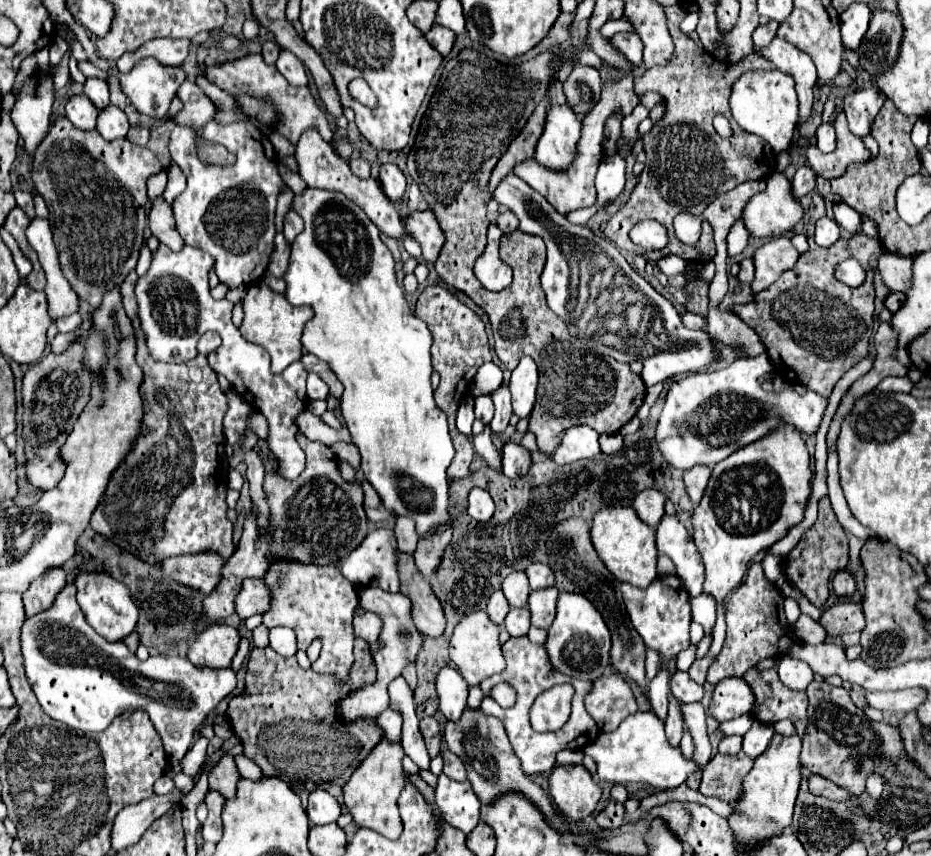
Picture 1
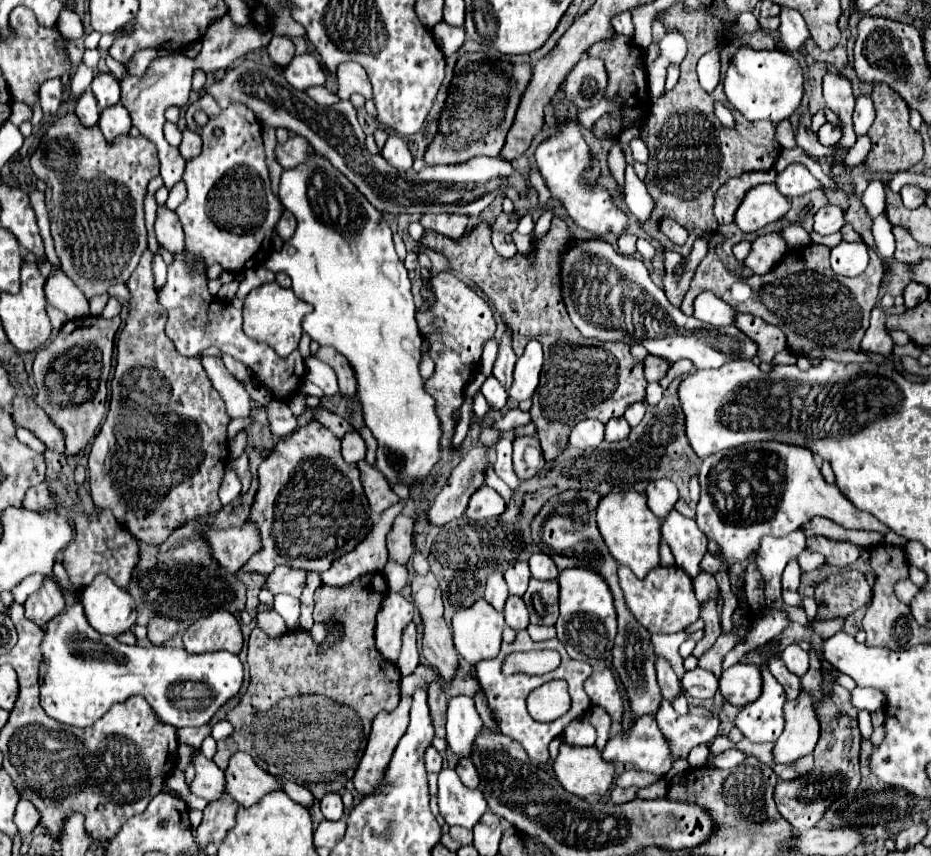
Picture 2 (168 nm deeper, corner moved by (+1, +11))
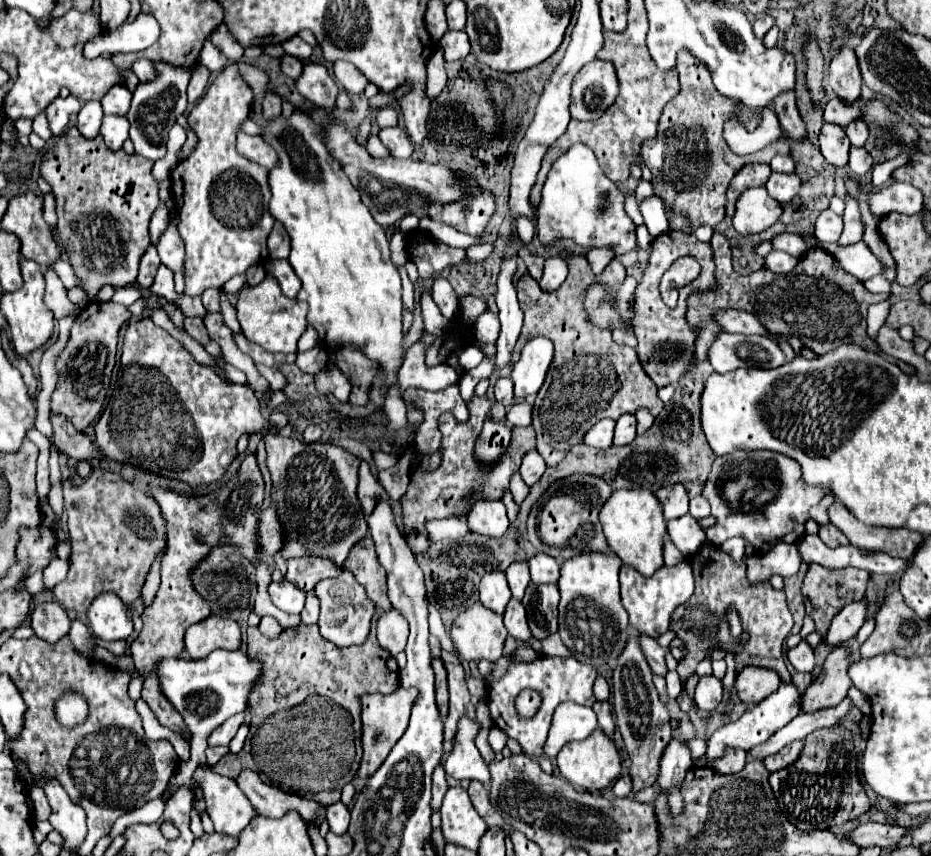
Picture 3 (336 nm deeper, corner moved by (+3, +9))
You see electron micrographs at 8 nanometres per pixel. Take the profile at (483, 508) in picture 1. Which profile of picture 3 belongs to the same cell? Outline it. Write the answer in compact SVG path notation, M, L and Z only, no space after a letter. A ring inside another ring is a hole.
M485 500L473 504L467 516L467 524L473 532L485 534L491 538L501 538L509 528L503 502L485 502Z

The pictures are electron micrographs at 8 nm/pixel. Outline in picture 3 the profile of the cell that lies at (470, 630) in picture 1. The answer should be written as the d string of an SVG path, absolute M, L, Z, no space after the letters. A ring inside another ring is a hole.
M475 602L459 614L451 628L451 640L459 650L459 656L467 662L495 662L503 656L505 638L507 628L503 624L503 616L487 610L481 602Z

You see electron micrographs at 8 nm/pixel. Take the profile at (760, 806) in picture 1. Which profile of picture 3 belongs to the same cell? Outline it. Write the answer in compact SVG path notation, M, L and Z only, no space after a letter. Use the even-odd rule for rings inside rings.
M837 646L827 656L817 680L805 690L801 698L801 710L815 712L819 708L837 706L847 696L847 690L853 684L847 674L849 664L851 664L851 658L849 658L847 646Z

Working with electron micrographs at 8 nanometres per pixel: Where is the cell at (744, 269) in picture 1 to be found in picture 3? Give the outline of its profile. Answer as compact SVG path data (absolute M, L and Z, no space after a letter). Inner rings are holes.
M779 234L771 240L773 250L783 250L795 258L801 258L807 252L807 246L799 234Z

